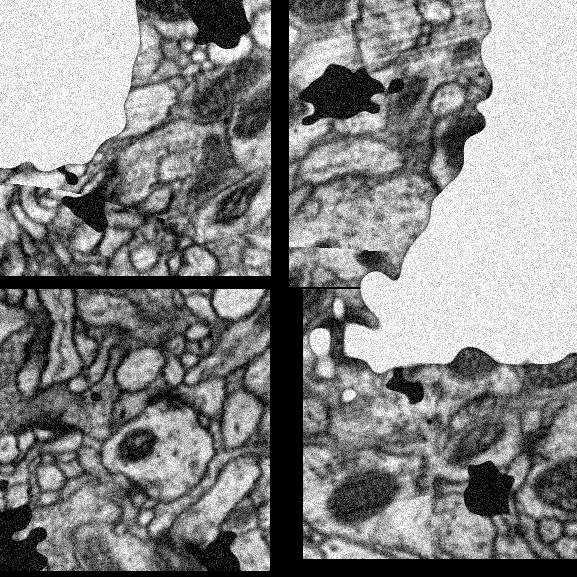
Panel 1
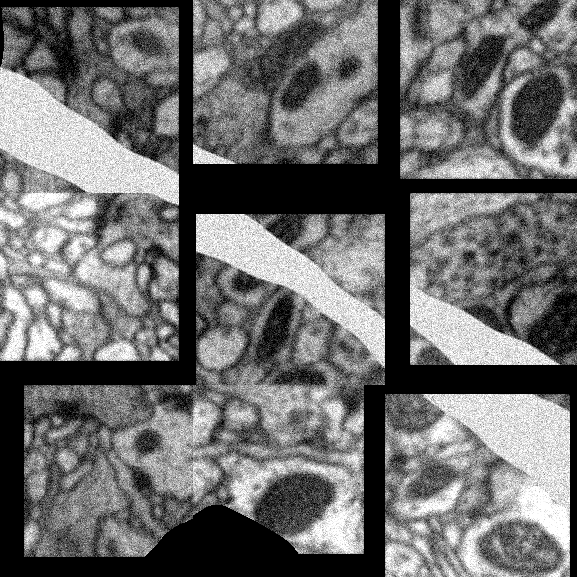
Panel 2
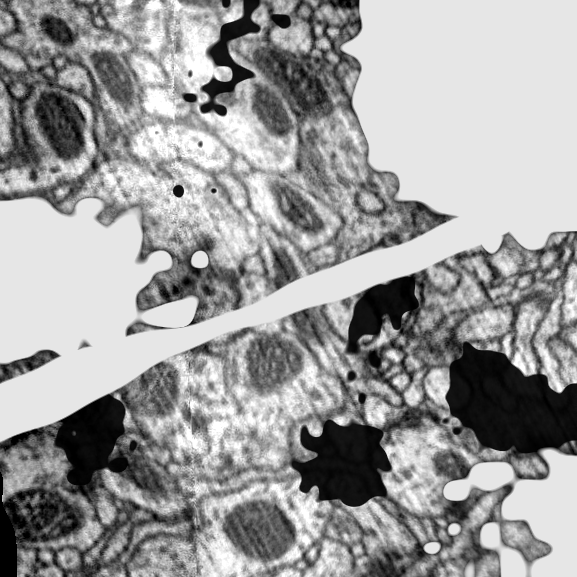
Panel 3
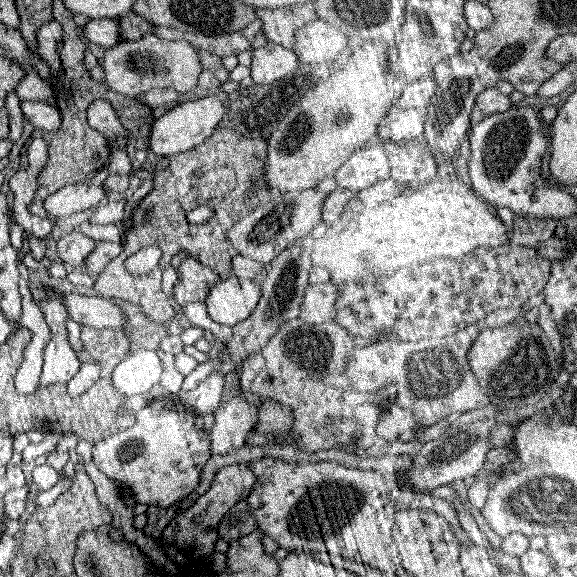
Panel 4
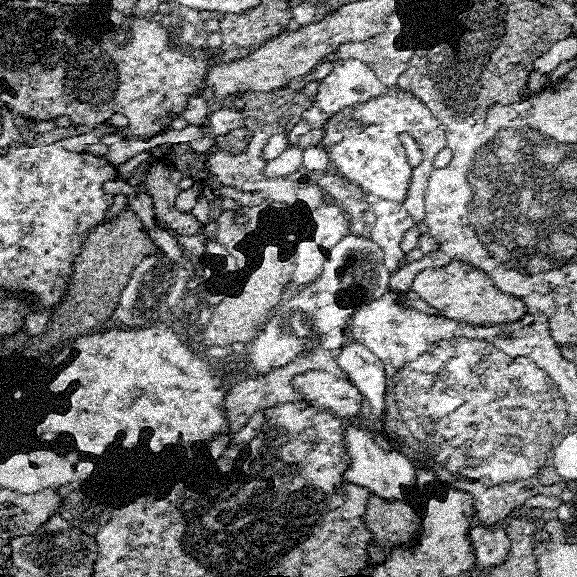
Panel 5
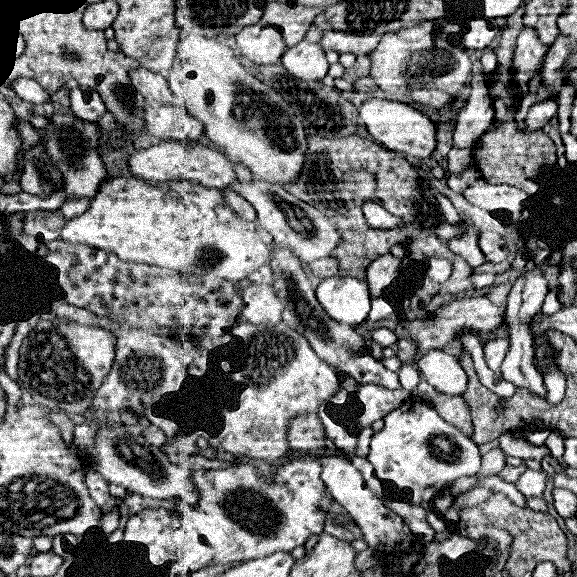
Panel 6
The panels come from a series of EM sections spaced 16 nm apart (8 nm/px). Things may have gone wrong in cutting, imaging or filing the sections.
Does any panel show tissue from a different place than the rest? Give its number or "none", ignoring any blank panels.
5

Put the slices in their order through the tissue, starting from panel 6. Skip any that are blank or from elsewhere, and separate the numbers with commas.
6, 1, 3, 4, 2

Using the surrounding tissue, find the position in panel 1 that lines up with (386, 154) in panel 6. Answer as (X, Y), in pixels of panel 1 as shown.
(148, 139)

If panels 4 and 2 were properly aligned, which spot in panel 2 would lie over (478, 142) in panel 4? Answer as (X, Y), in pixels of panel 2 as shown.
(509, 102)

